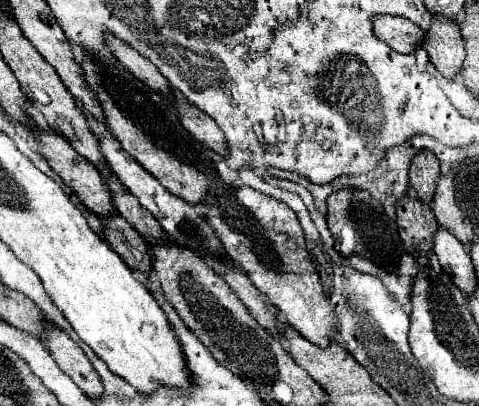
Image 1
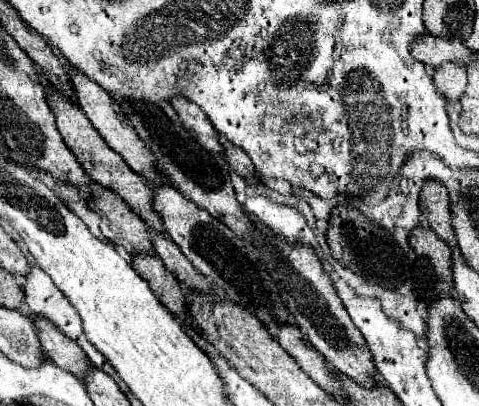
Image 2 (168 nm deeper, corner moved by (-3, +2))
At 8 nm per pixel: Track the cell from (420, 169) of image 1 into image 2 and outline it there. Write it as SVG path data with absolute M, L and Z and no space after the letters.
M428 181L420 193L420 209L430 225L430 229L450 245L450 249L458 249L454 227L452 227L452 213L450 213L450 199L444 185L438 181Z

